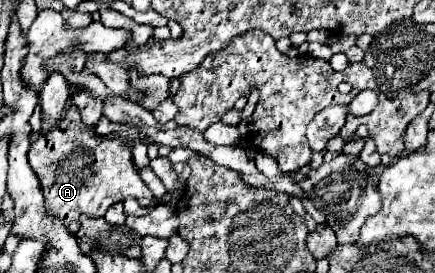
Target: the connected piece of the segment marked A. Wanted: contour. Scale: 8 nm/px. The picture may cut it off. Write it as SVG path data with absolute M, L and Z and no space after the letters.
M69 107L59 125L31 145L29 163L43 187L45 209L61 219L71 233L77 233L79 215L83 213L103 217L113 203L127 197L135 197L141 207L147 207L153 199L153 193L137 175L131 147L123 139L95 135L95 129L81 121L77 107Z

